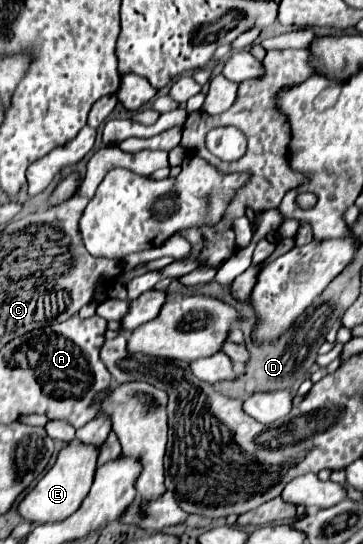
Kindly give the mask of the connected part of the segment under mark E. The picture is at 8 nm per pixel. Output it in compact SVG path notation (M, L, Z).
M83 444L65 446L59 452L53 468L19 502L17 506L19 516L31 524L47 524L47 522L61 522L63 518L69 518L73 512L77 512L83 498L87 496L87 490L91 488L93 474L97 468L97 454L99 452L93 446L83 446Z

